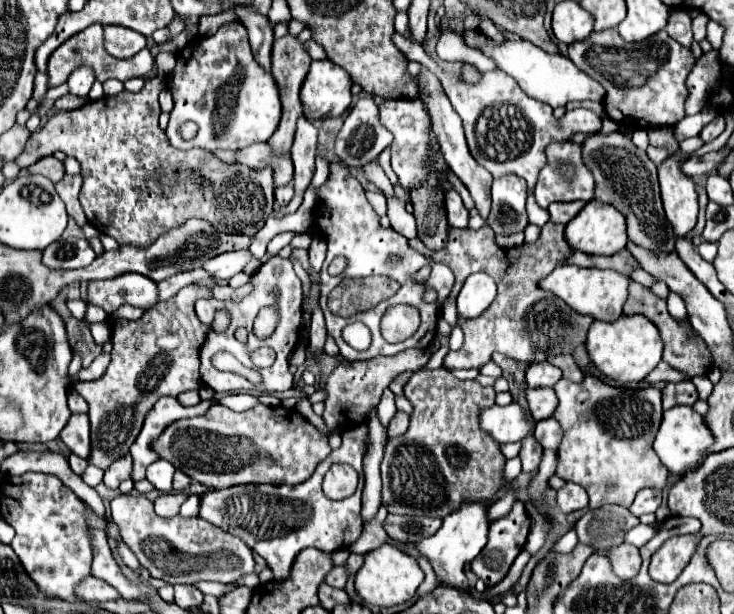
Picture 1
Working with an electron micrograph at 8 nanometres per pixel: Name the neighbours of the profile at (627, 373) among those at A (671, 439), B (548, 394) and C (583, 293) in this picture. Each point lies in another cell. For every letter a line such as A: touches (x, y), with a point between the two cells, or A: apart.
A: apart
B: apart
C: touches (609, 321)

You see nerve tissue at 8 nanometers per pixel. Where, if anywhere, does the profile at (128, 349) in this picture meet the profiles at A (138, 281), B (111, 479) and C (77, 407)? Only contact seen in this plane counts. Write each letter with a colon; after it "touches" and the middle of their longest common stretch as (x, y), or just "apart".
A: touches (152, 307)
B: touches (115, 460)
C: touches (82, 397)

